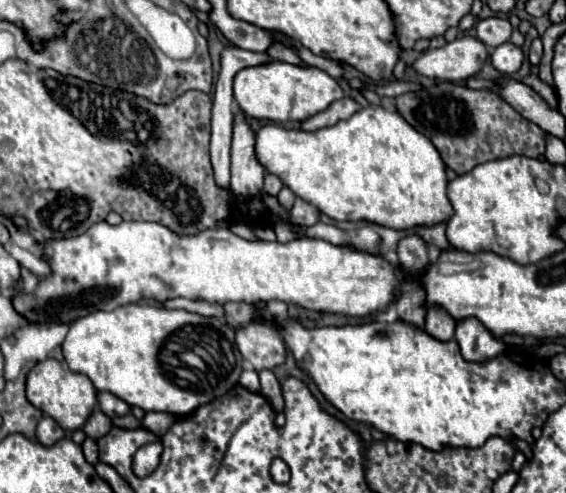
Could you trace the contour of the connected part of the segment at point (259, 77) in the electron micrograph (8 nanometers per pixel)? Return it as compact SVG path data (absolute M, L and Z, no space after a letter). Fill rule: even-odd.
M266 61L256 67L244 67L234 77L234 101L240 109L260 121L286 123L286 121L304 121L318 111L324 111L332 101L342 99L342 87L334 77L318 67L298 67L284 61Z

